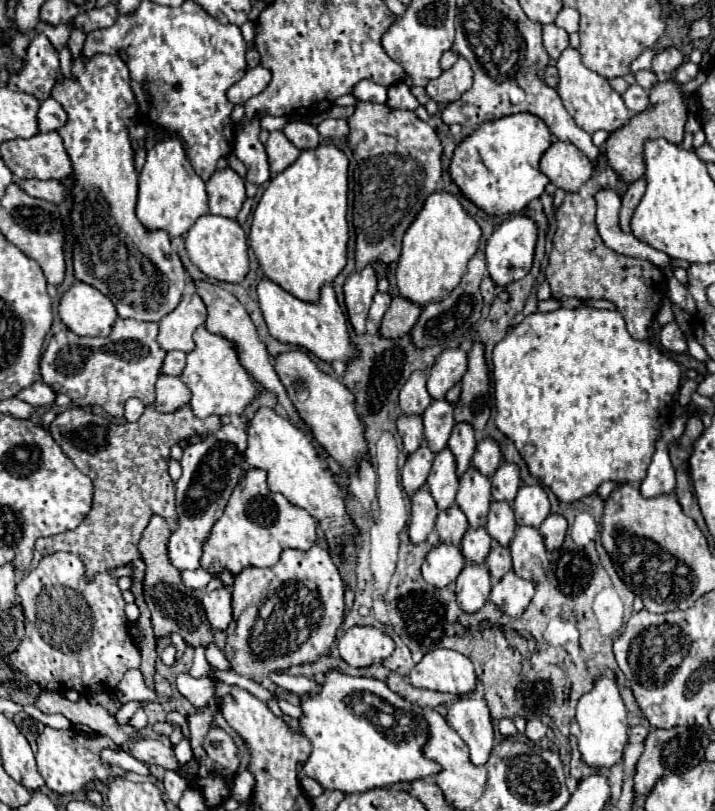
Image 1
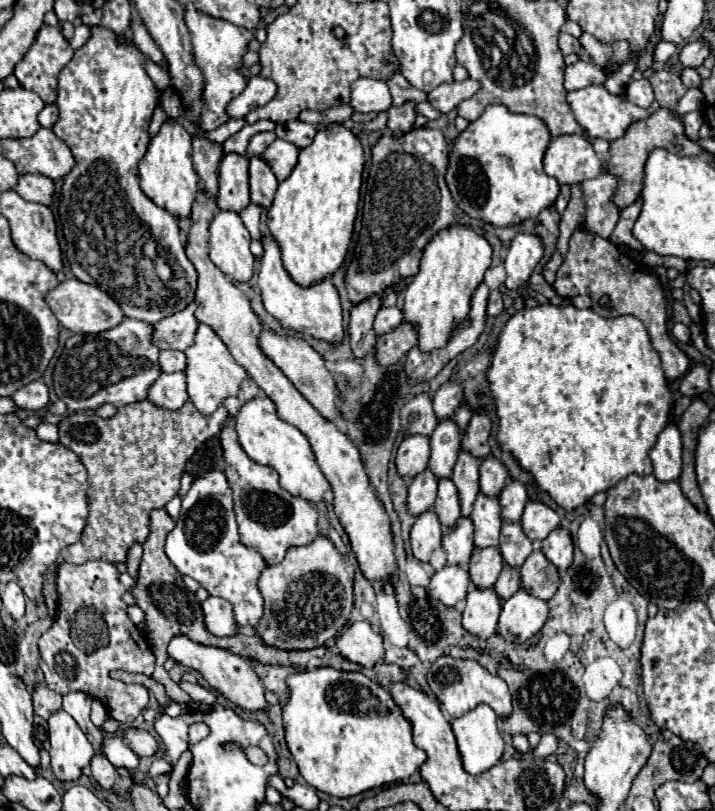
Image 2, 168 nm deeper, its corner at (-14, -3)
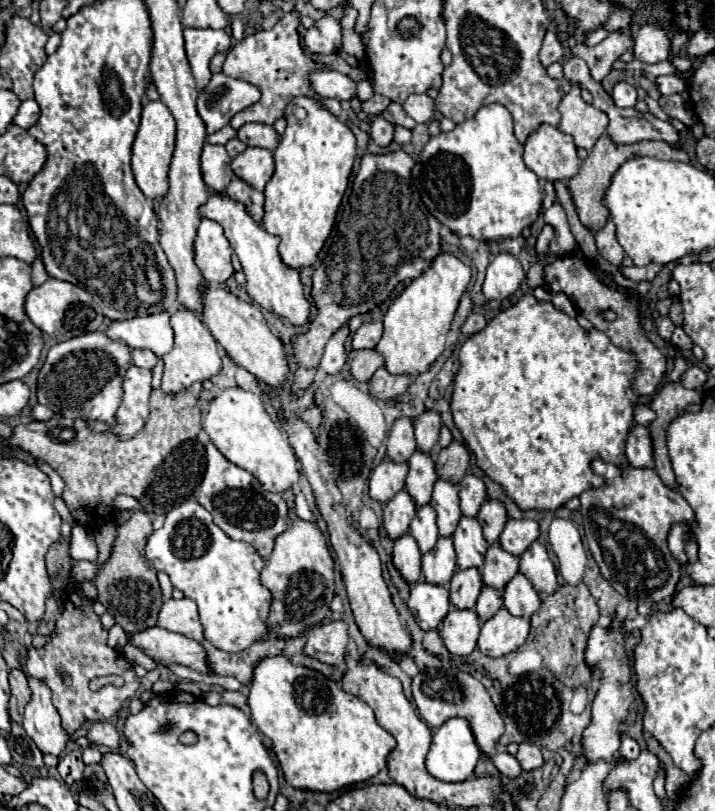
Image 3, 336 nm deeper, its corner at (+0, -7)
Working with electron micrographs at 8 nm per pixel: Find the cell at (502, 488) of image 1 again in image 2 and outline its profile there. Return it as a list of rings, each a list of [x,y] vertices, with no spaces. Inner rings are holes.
[[[510,480],[504,486],[504,490],[500,492],[498,500],[500,500],[500,506],[502,506],[502,518],[506,522],[518,522],[522,512],[524,512],[524,506],[528,502],[528,494],[526,494],[526,488],[520,482]]]

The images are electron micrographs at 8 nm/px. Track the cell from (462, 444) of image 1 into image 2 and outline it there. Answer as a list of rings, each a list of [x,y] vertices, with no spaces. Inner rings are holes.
[[[462,450],[456,460],[456,468],[452,472],[452,478],[450,478],[458,490],[458,496],[460,496],[462,516],[470,516],[472,504],[478,496],[478,490],[480,490],[478,488],[478,480],[480,480],[478,468],[480,468],[480,460]]]

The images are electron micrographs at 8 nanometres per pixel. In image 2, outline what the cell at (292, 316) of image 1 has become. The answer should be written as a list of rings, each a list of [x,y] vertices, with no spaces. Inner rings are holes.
[[[262,236],[260,242],[264,248],[264,256],[260,260],[258,286],[262,292],[264,308],[274,318],[278,318],[284,328],[298,330],[318,340],[340,342],[342,340],[342,306],[340,306],[340,296],[332,280],[328,278],[328,280],[320,280],[320,284],[310,284],[308,288],[300,288],[300,284],[296,284],[286,272],[282,264],[282,256],[280,256],[280,246],[276,244],[276,240],[272,236]]]

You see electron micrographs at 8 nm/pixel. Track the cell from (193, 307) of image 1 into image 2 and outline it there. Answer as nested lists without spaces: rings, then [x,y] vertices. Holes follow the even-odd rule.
[[[192,302],[184,310],[152,324],[152,330],[154,330],[152,344],[156,344],[156,348],[160,348],[160,350],[170,348],[170,350],[180,350],[180,352],[184,352],[188,346],[192,346],[194,334],[198,328],[194,310],[196,310],[196,304]]]

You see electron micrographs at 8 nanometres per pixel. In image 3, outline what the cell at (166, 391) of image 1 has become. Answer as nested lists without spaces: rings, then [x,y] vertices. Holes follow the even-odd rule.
[[[132,364],[130,372],[126,372],[124,398],[116,412],[114,432],[120,438],[130,438],[144,426],[148,416],[150,392],[152,392],[152,370],[144,370]]]

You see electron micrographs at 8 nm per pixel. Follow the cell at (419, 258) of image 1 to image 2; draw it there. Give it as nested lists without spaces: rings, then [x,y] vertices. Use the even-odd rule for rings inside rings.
[[[454,224],[438,232],[424,250],[420,272],[412,278],[404,294],[404,322],[412,324],[418,334],[420,352],[444,348],[452,336],[452,328],[470,312],[470,298],[484,278],[492,262],[490,244],[474,230]]]

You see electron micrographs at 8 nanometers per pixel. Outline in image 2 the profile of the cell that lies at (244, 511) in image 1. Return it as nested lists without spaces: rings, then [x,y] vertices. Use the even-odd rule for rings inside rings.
[[[230,414],[226,418],[226,424],[222,426],[220,442],[224,448],[224,474],[228,476],[228,484],[234,496],[240,542],[246,546],[254,546],[270,566],[278,564],[290,546],[310,544],[320,534],[318,512],[314,504],[282,490],[278,484],[278,472],[274,468],[260,466],[246,456],[236,440],[234,418]]]

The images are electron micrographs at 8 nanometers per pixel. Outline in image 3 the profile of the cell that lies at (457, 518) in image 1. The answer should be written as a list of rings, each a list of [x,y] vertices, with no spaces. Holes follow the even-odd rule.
[[[438,538],[436,546],[422,556],[422,574],[432,584],[448,584],[456,572],[456,552],[452,538]]]

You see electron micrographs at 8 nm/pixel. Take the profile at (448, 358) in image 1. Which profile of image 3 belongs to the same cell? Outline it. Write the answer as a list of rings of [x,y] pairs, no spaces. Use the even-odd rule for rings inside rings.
[[[424,410],[420,416],[414,418],[414,428],[416,428],[416,442],[418,450],[430,452],[434,444],[438,442],[438,432],[442,426],[442,418],[434,410]]]

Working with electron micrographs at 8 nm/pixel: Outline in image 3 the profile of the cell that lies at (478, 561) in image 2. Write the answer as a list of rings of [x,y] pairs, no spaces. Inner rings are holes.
[[[478,568],[456,570],[450,580],[450,604],[456,608],[474,608],[482,586],[484,584]]]

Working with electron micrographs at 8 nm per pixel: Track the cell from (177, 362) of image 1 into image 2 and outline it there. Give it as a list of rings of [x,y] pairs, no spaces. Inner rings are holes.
[[[162,350],[160,352],[160,370],[162,372],[184,372],[186,356],[178,350]]]

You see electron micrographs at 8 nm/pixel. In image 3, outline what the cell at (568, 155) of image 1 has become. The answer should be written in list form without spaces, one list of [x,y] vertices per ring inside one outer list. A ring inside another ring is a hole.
[[[542,124],[524,144],[524,164],[540,180],[570,180],[580,170],[580,158],[572,136],[554,126]]]

